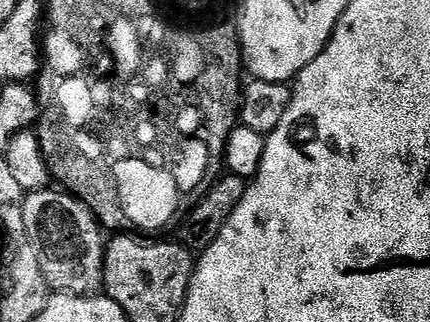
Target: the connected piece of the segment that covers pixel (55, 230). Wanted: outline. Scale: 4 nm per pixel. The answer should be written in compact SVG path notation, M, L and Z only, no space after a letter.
M31 191L23 198L24 225L36 253L40 257L40 269L51 292L63 295L96 295L103 290L104 263L106 261L107 236L98 219L73 193L54 191Z

